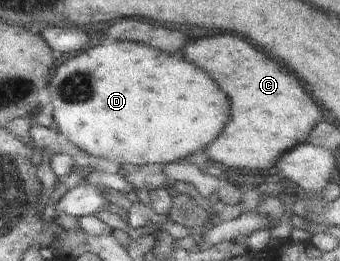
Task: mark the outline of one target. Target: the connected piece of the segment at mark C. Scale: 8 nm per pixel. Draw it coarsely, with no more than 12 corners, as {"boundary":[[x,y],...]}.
{"boundary":[[233,33],[187,61],[229,97],[214,165],[269,169],[321,111],[283,63]]}

